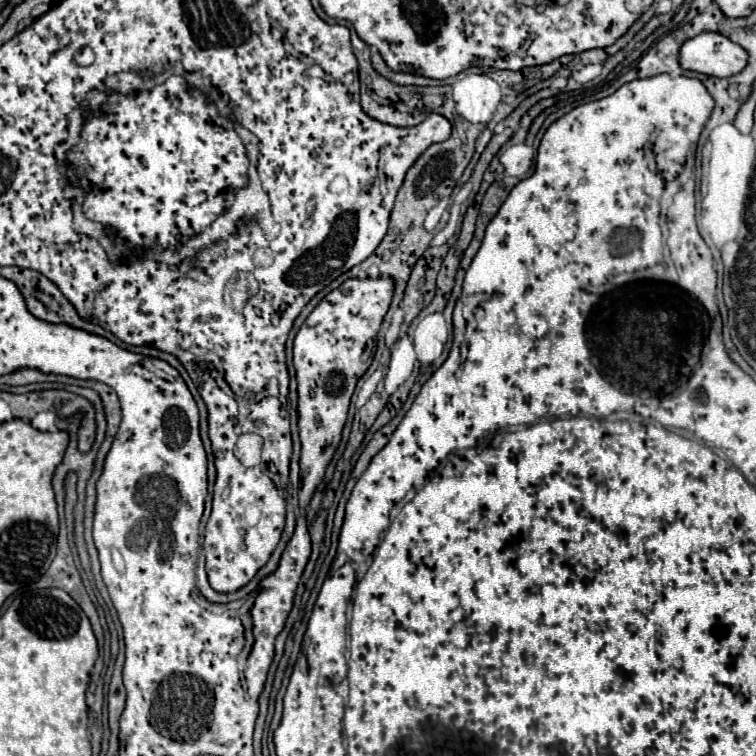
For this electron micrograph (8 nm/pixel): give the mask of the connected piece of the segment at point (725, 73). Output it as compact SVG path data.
M702 32L686 40L680 48L680 66L684 70L716 78L728 78L742 72L746 62L746 50L718 32Z

